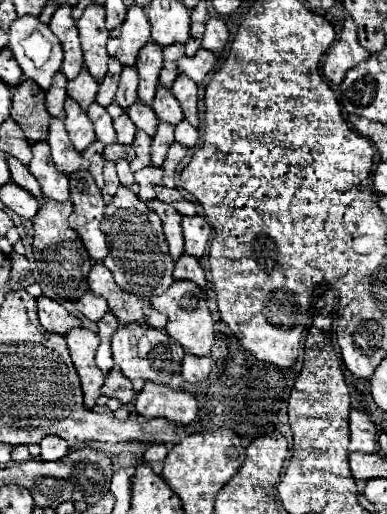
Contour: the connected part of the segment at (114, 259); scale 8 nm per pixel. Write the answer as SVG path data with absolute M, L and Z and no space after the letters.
M120 185L112 201L106 205L102 233L108 239L108 257L104 259L104 263L114 273L116 283L124 291L136 293L142 299L150 299L152 295L160 295L170 287L170 283L174 281L174 261L168 253L160 217L150 211L146 203L128 187Z

